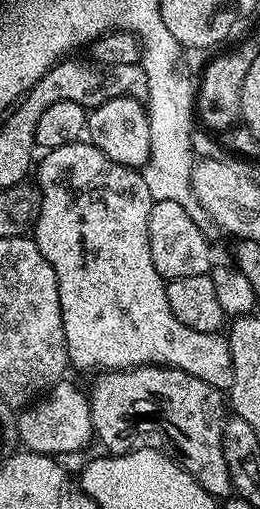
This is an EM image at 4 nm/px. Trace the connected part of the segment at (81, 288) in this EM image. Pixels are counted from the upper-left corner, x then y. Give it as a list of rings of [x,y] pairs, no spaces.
[[[86,139],[56,147],[41,156],[36,188],[42,206],[34,222],[32,239],[56,275],[69,364],[82,373],[94,374],[139,369],[141,365],[164,365],[204,379],[213,389],[228,391],[234,382],[229,340],[221,332],[201,333],[184,327],[172,315],[172,307],[168,307],[166,281],[152,263],[148,243],[148,215],[152,215],[155,201],[143,174],[108,159],[104,151]]]

